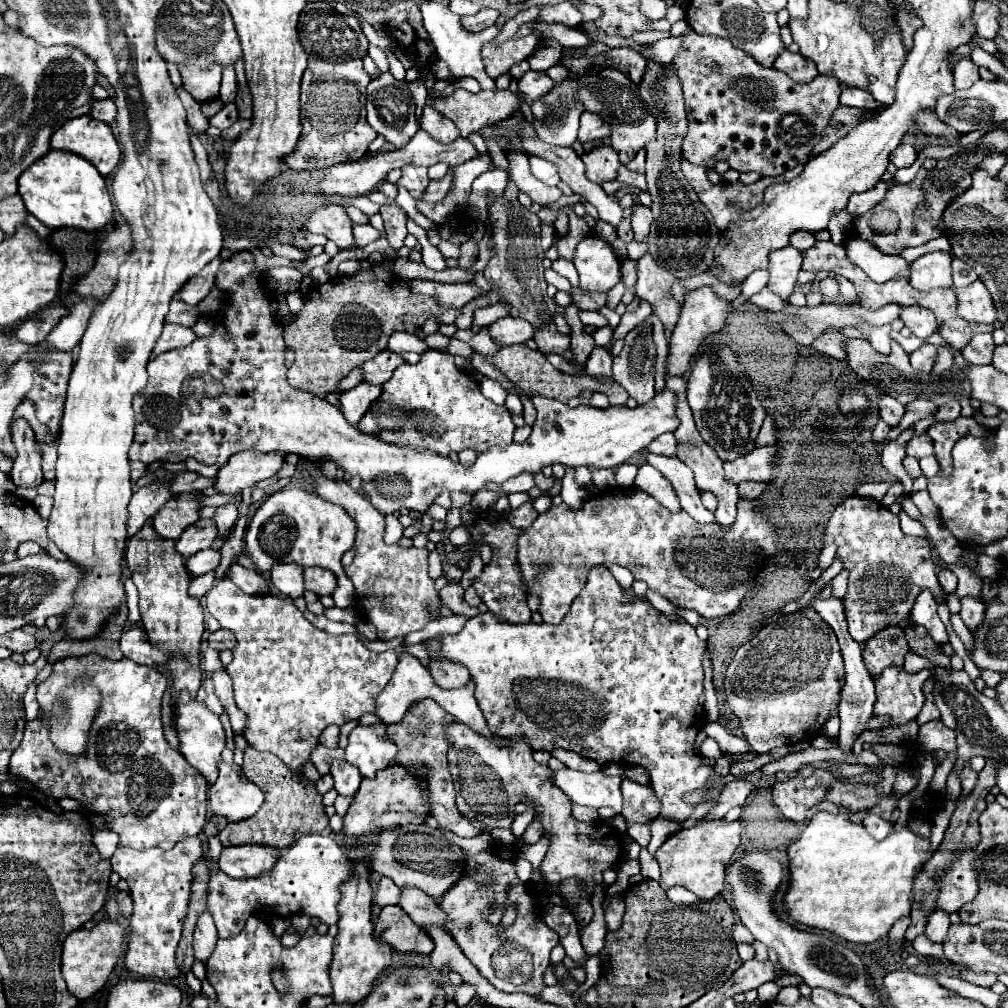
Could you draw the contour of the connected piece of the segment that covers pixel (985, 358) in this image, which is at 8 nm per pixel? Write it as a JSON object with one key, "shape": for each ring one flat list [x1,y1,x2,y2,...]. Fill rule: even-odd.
{"shape":[[974,334,972,340,960,352,970,364,990,364,994,352,992,334]]}

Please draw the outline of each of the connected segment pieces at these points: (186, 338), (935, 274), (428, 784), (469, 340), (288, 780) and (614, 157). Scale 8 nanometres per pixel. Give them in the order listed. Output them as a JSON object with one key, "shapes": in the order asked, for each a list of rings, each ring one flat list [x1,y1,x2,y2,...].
{"shapes":[[[164,324,162,334,156,340,152,354,158,356,162,352,168,352,168,350,174,350,174,348,180,348,180,346,186,346,194,338,196,338,196,334,190,328,186,328,186,326,180,326,180,324]],[[930,252,910,264,910,286,916,290,948,288,952,284,952,256,948,252]],[[426,698,412,712,408,712,398,724,390,724,386,728,386,732,388,732,390,740,394,740,394,744,398,746,394,764,414,768,414,774,424,782,424,790,428,792,428,800,430,800,430,812,438,820,440,828,452,830,454,834,464,836,464,838,472,838,472,836,480,834,482,830,472,826,470,820,458,812,456,802,454,802,456,790,454,790,452,774,448,770,448,760,446,760,446,752,448,752,446,728,452,722,454,722,454,716,446,714,434,700]],[[482,326,480,328,480,332,478,334,470,334,470,332,456,332,454,334,458,340,462,340,462,342,466,342,472,350,476,350,476,352,480,352,480,354,490,354,490,352,494,352,496,350,496,346,492,344,492,340,490,340,490,334,488,334,488,326]],[[248,744,244,752,242,768,244,768,244,774,252,776,252,782,256,782,262,788,264,804,262,804,262,810,258,810,250,820,238,820,238,824,228,824,218,834,224,846,260,844,260,846,284,850,292,846,298,840,298,836,304,836,310,832,322,834,324,828,326,828,326,834,332,832,328,826,328,816,324,814,324,808,322,808,322,796,316,794,314,782,306,780,298,772,290,772,290,768,286,768,286,764,278,760,278,756,270,752,258,752]],[[600,146,592,152,584,152,582,162,586,164,586,176,598,184,616,180,618,168,622,166,618,160,618,152,614,152,612,146]]]}

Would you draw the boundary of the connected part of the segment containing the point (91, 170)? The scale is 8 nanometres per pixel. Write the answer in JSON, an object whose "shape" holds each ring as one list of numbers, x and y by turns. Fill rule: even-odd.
{"shape":[[50,150,22,172,18,180,18,194,22,196,26,210,50,230,78,228,82,232,98,232,114,216,104,178,88,160,66,150]]}

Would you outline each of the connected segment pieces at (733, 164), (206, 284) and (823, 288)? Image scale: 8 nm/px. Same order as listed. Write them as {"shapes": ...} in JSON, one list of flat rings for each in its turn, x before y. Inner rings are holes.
{"shapes":[[[696,32,686,34,684,48,672,62,676,70,688,112,688,132,682,144,684,158,696,166,710,168,716,160,724,160,732,170,758,172,760,176,780,176,786,170,806,164,814,144,822,138,830,116,840,106,840,82,832,76,816,76,808,84,796,84,786,74,764,68,752,56,734,48,726,38,700,36]],[[214,258,210,264,206,264,206,268,202,268,202,272,194,278,190,278,182,290,178,292,180,300,184,300,190,306,196,306,200,300,204,300,210,290,214,288,214,280,216,280,216,272,220,268,220,258]],[[826,278,818,284,820,288,820,294,822,294,822,304,834,304,834,306,860,306,858,300,854,302,848,302,842,292,840,292,840,284,834,280,834,278]]]}

